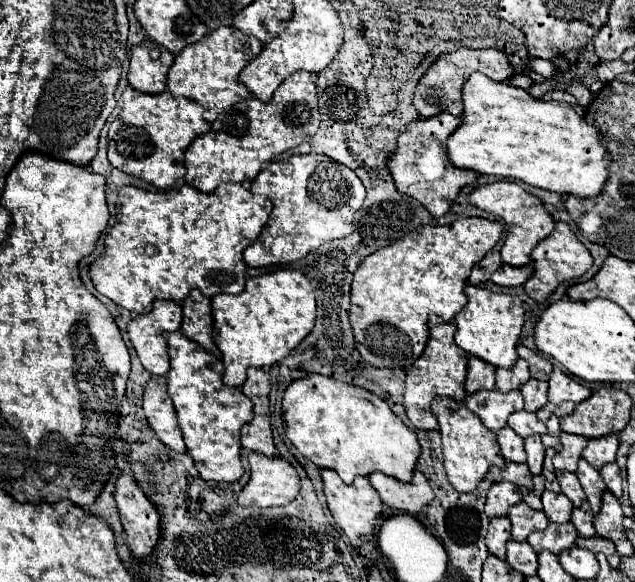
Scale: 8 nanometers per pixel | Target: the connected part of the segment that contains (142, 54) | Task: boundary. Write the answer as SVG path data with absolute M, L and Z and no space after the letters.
M137 44L129 54L129 84L139 92L165 92L167 72L173 64L173 54L161 44Z

